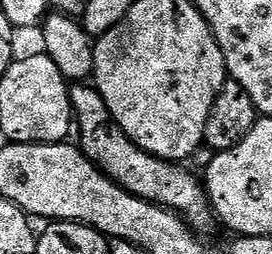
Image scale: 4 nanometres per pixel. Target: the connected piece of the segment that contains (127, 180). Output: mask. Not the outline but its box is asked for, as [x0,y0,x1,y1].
[71,81,214,233]

